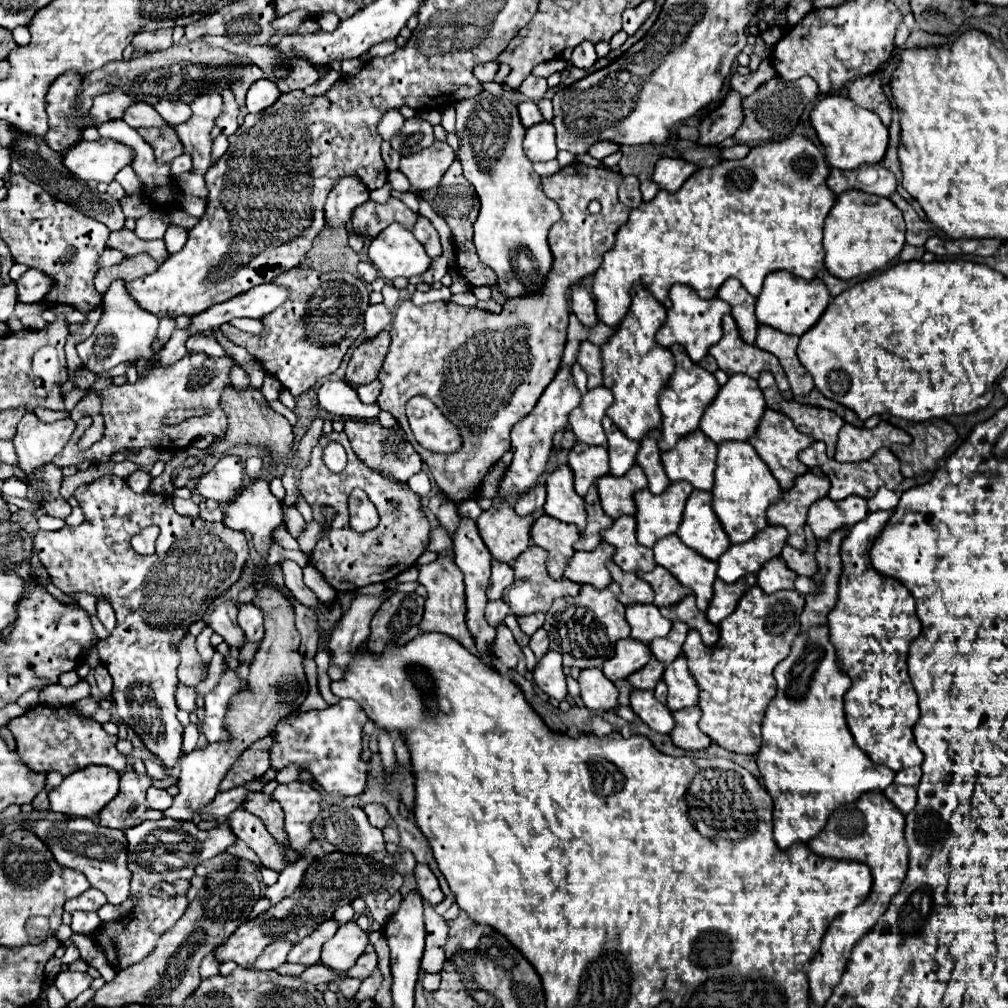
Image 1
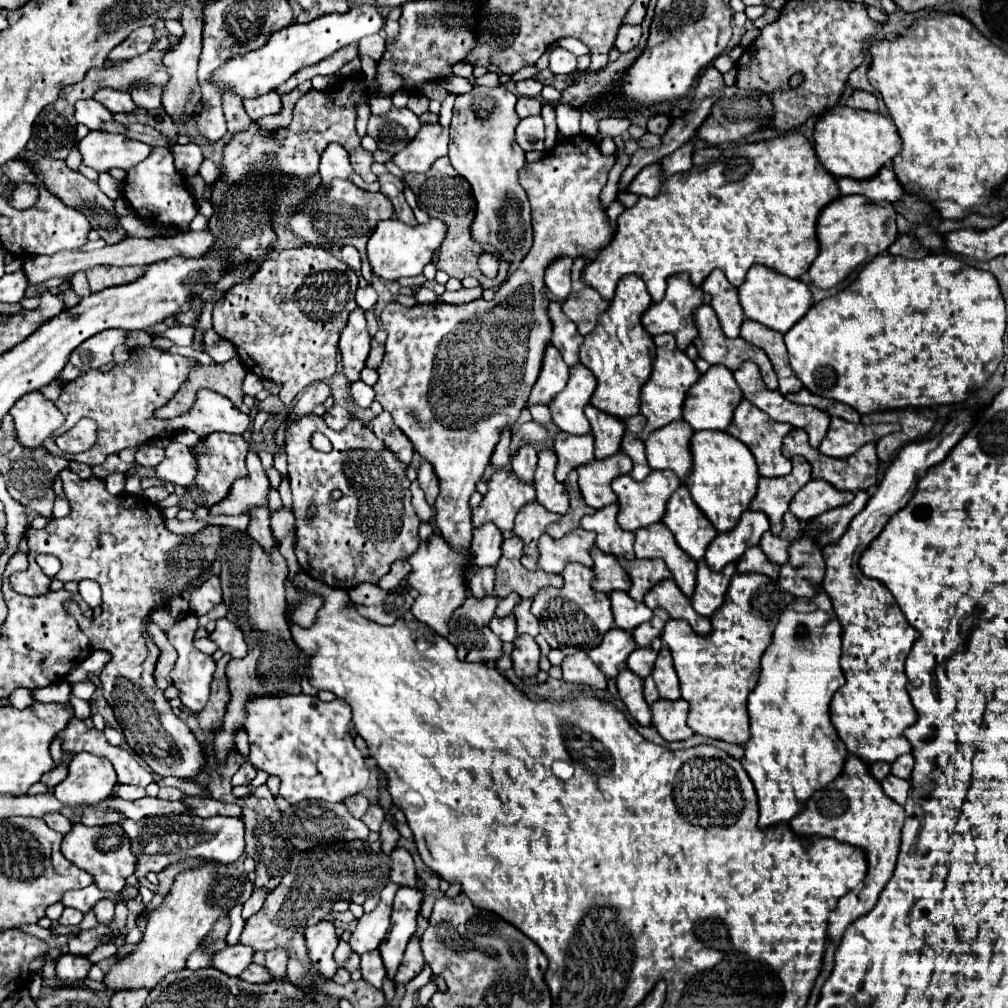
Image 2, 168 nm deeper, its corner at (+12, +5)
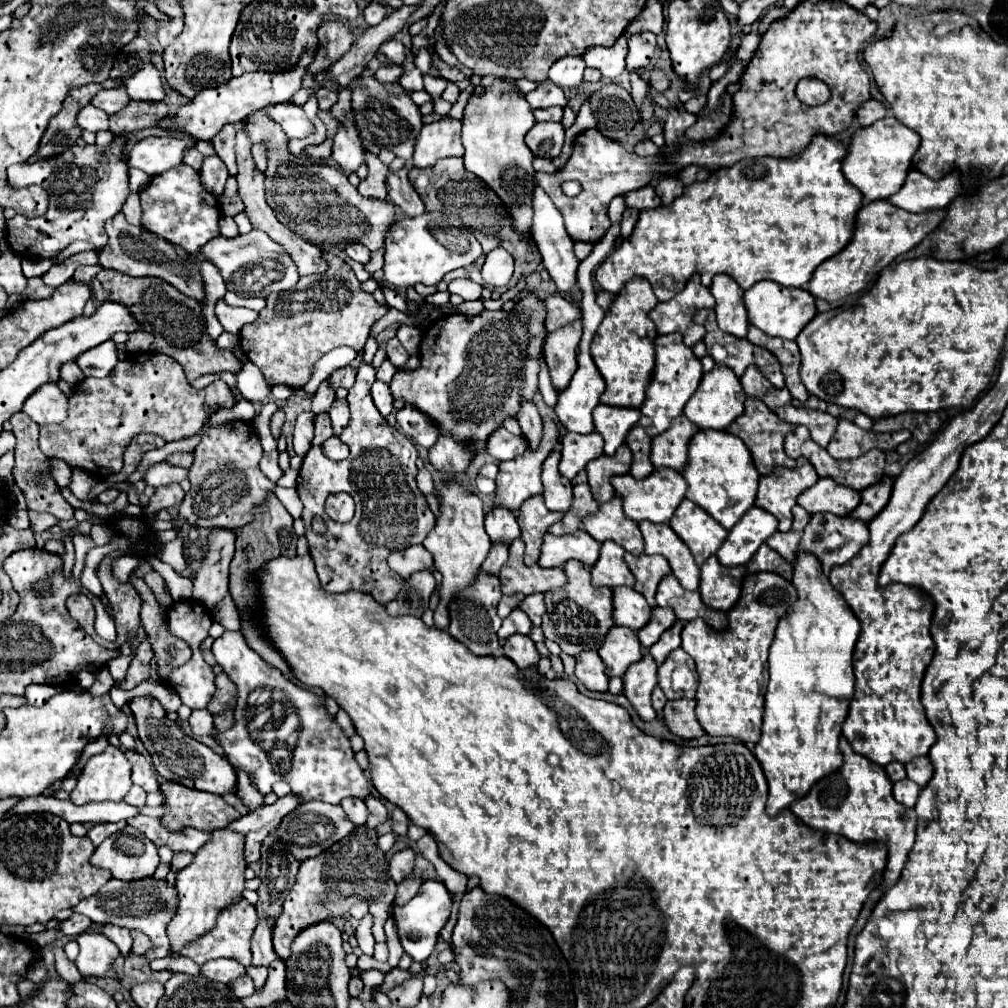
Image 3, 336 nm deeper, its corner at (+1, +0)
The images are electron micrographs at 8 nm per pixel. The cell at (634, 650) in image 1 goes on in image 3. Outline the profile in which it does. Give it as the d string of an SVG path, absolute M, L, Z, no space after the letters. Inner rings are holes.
M615 625L605 637L605 643L601 645L599 655L605 663L607 677L621 677L631 663L643 657L643 649L633 629Z

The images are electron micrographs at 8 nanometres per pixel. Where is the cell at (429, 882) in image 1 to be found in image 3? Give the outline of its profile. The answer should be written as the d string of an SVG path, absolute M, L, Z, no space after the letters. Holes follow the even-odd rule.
M403 849L397 851L391 861L389 861L389 875L395 883L401 883L403 879L407 879L413 873L415 867L415 851L413 849Z

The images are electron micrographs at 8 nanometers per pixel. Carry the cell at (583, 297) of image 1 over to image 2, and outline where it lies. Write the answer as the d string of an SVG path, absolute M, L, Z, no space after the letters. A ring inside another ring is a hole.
M558 258L554 262L554 266L550 264L546 268L546 288L558 296L560 300L566 300L572 292L572 284L570 284L570 268L572 268L572 258Z

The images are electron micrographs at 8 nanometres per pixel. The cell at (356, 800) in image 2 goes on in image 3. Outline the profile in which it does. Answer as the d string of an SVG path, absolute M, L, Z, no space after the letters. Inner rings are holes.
M357 797L343 799L341 801L341 807L347 813L349 821L353 821L355 825L363 825L367 821L367 807L365 807L363 799L357 799Z

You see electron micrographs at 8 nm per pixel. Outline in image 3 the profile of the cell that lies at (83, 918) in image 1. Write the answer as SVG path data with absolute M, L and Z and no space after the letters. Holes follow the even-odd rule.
M73 913L73 917L61 921L57 925L57 931L63 933L63 935L69 935L69 937L77 937L81 933L85 933L91 925L91 919L85 917L85 915L79 915L79 913Z

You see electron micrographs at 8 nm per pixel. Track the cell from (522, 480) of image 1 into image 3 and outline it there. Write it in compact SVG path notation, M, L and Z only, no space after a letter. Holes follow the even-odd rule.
M575 319L575 323L571 323L569 327L561 327L561 331L549 333L545 339L543 353L557 393L561 393L569 385L573 373L577 371L575 349L579 341L581 341L581 319Z

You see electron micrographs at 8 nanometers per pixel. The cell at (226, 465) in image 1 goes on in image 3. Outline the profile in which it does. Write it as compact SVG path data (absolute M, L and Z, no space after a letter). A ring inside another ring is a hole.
M161 461L161 463L151 465L151 467L143 473L143 481L145 481L145 485L161 487L161 485L169 485L171 481L173 481L173 483L181 483L181 481L187 477L187 473L189 473L187 469L181 469L181 467L169 465L167 461Z

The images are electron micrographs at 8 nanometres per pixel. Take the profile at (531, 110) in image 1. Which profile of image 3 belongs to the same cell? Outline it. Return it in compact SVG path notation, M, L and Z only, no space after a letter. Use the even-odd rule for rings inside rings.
M547 107L547 109L535 109L535 119L537 121L561 121L563 109L561 107Z

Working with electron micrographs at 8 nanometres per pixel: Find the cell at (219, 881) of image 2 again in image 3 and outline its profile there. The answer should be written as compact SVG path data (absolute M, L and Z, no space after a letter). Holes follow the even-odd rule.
M217 829L211 833L209 843L197 851L191 865L181 869L177 873L177 891L179 891L179 907L173 917L173 921L167 927L167 935L173 945L173 955L179 957L179 949L203 933L207 933L219 915L221 909L225 909L229 903L237 901L245 889L245 857L243 857L243 839L237 835L237 831L229 829Z

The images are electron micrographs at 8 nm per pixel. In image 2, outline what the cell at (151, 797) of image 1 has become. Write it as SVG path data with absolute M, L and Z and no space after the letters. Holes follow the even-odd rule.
M120 786L118 788L118 794L124 800L140 800L142 796L146 796L146 790L144 788L138 788L138 786Z

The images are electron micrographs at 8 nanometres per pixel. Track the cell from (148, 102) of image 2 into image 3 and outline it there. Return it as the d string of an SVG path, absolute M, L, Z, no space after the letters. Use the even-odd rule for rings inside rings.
M147 63L133 77L125 79L125 87L127 87L127 93L131 99L163 101L163 97L165 97L165 89L163 89L159 71L153 67L153 63Z

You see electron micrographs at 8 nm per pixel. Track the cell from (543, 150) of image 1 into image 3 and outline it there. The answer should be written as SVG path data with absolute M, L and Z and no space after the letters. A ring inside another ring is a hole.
M535 123L525 135L525 143L535 157L553 159L561 153L563 137L565 129L561 123Z

